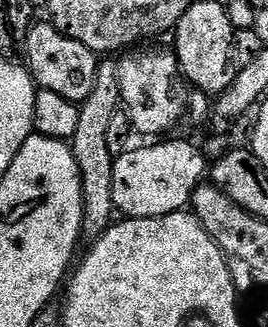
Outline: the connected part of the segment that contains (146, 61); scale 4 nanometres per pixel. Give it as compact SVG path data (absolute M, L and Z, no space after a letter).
M141 46L128 51L118 63L118 76L122 103L131 117L134 131L155 138L166 135L165 132L184 119L188 93L174 51L149 47Z

